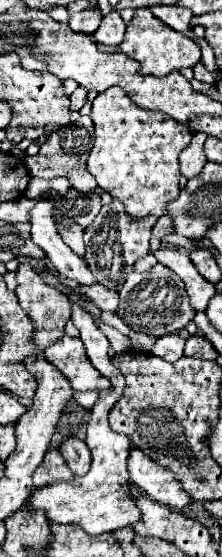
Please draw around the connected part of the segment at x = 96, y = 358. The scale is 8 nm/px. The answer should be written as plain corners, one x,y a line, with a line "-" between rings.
73,306
71,320
75,322
75,326
81,332
79,338
85,344
85,350
87,350
87,356
89,356
91,364
105,378
109,378
111,388
99,392
99,400
91,408
91,420
87,424
85,444
89,446
91,456
93,456
91,470
85,476
75,478
71,482
57,482
57,484
51,484
51,486
35,490
31,500
29,500
29,504
33,504
33,508
45,510
45,514
47,514
47,518
51,522
57,522
57,524
79,524
87,534
99,536
99,534
105,534
105,532
119,530
123,526
131,526
131,524
141,520
141,510
137,508
135,498
131,496
131,478
129,478
129,472
127,472
127,458
129,458
129,450
131,450
131,440
125,434
113,432
109,428
109,422
107,422
109,410
113,408
113,404
123,394
125,378
111,364
111,360
107,356
109,340
99,332
97,322
93,320
93,316
85,308

